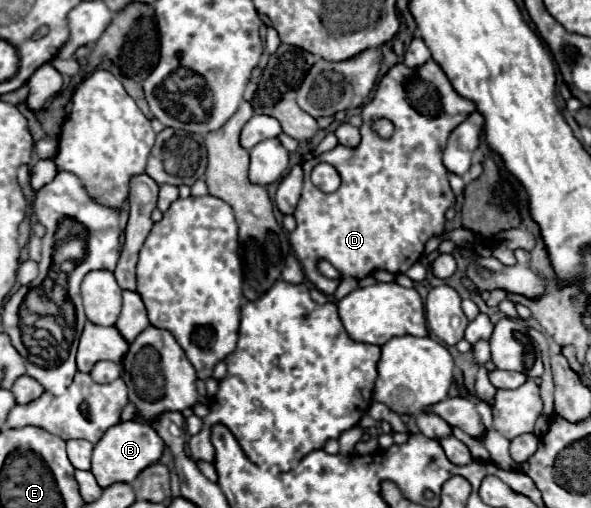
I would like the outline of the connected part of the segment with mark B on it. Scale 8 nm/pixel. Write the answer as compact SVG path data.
M119 422L111 426L103 438L93 448L93 460L91 460L91 472L95 474L101 488L107 488L117 482L133 482L137 474L159 462L161 454L165 450L163 440L155 434L155 430L149 424L143 422Z

